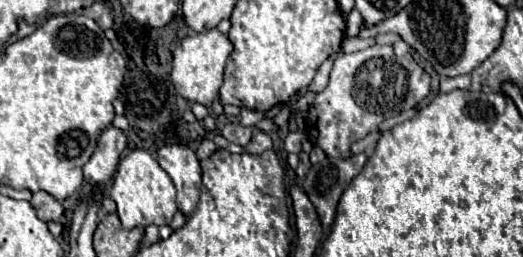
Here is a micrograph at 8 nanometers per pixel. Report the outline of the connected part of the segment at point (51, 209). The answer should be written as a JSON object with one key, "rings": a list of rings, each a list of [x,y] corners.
{"rings":[[[45,191],[33,193],[31,205],[35,207],[37,217],[41,221],[57,221],[63,215],[63,205],[55,197],[51,197],[49,193],[45,193]]]}

